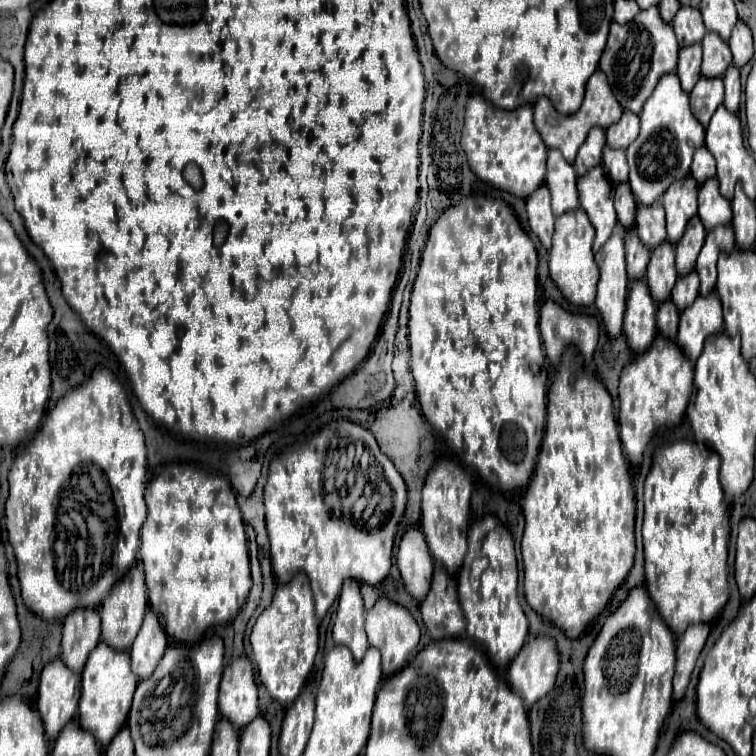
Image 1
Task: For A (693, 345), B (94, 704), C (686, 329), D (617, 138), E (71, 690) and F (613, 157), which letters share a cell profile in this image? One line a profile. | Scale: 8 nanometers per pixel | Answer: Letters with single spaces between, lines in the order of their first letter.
A C
B
D
E
F

